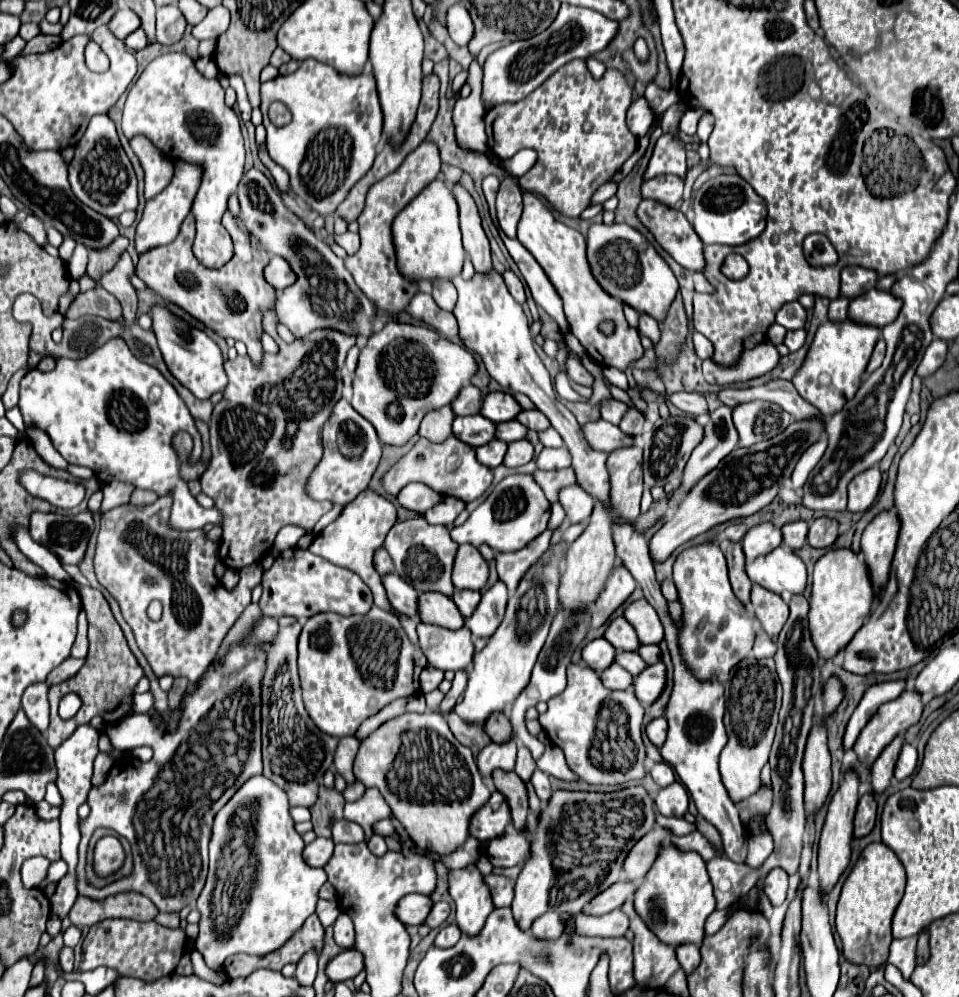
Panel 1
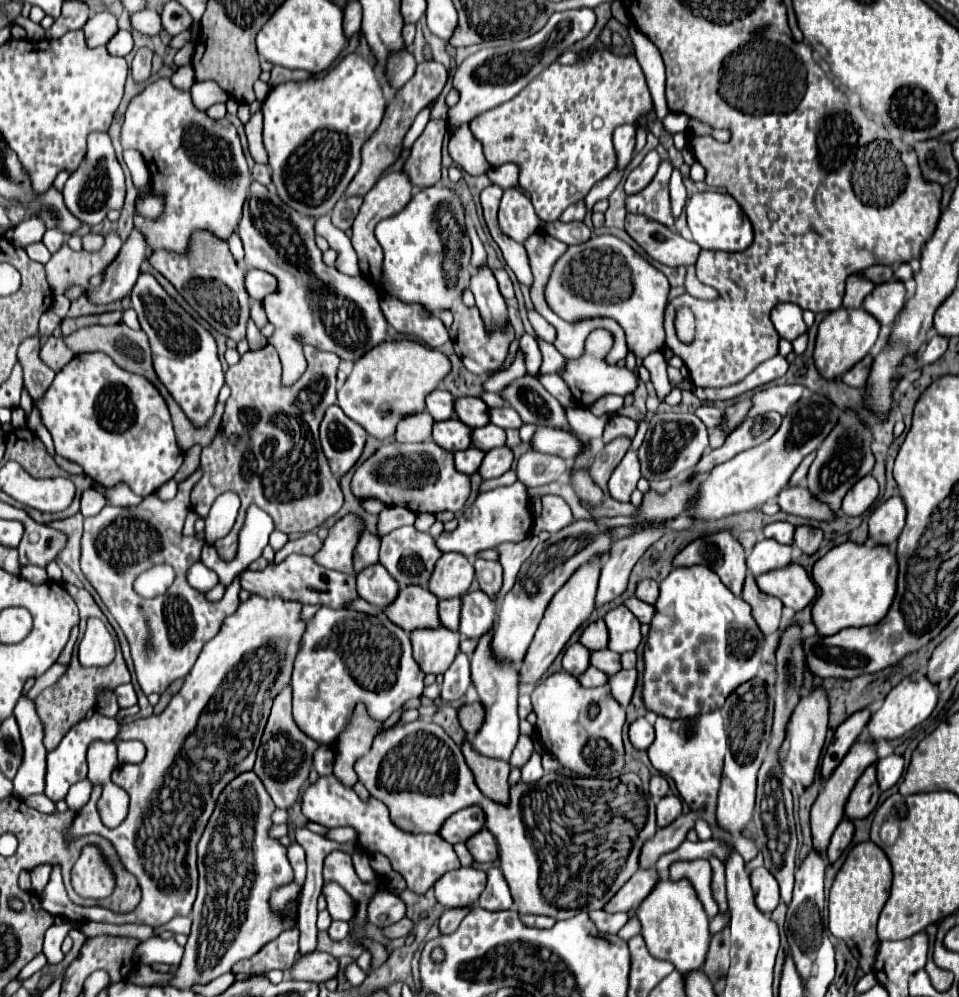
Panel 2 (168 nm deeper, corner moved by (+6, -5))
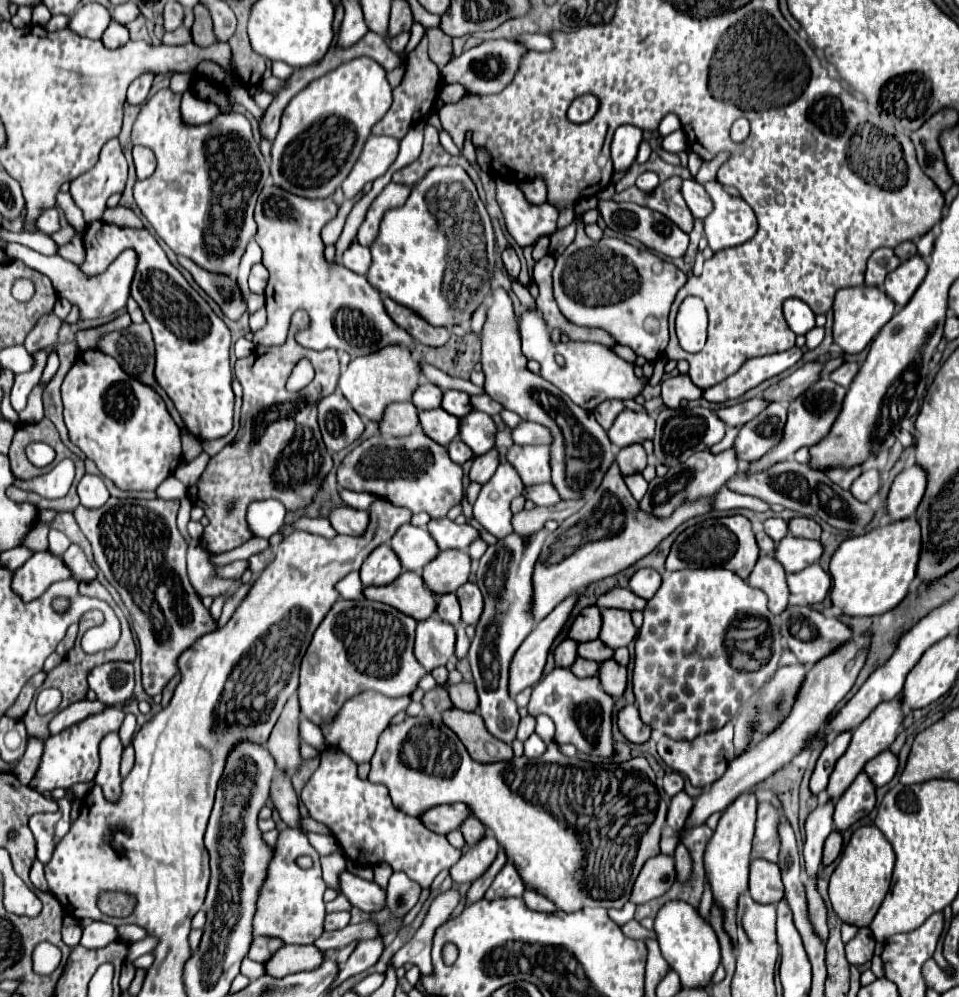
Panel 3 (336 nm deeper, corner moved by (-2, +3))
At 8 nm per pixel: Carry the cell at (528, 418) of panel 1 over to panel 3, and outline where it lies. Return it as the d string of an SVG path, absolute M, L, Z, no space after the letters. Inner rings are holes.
M482 394L482 396L470 396L470 402L472 402L472 406L474 406L476 410L486 412L486 414L490 414L490 416L500 414L500 412L504 410L504 408L498 406L498 402L494 402L488 394Z

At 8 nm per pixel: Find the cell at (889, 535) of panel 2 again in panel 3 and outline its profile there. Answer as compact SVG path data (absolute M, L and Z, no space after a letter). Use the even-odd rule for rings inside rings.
M912 466L908 470L902 470L892 482L888 492L886 510L892 522L910 518L916 512L924 496L924 490L926 490L926 474L922 468Z

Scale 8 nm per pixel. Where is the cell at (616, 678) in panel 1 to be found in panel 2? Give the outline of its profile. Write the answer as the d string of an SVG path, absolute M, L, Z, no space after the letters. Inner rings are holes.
M590 666L584 674L578 676L578 682L586 688L594 688L594 686L606 686L606 674L600 672L598 668Z

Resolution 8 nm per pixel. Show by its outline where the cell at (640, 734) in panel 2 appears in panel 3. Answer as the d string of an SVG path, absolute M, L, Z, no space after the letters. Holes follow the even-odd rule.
M626 706L618 712L618 728L626 736L626 740L634 744L644 744L650 740L652 730L638 718L636 706Z

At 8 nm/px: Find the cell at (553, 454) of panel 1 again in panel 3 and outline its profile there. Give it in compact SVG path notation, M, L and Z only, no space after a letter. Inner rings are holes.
M512 446L506 458L520 474L524 486L550 482L550 446Z

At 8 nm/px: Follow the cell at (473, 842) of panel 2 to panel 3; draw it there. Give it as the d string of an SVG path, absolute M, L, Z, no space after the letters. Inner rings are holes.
M468 816L466 822L460 826L468 846L474 846L478 844L478 838L482 838L482 834L486 834L486 826L476 818L476 816Z

